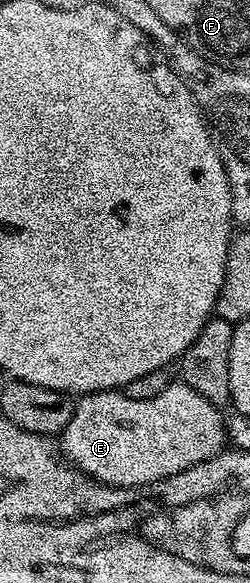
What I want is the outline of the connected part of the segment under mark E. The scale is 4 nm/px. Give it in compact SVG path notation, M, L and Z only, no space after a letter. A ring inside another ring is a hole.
M181 382L170 383L164 390L160 390L160 394L156 394L156 398L140 398L139 400L136 398L128 398L118 390L92 392L83 395L81 399L75 403L72 422L68 422L68 426L60 434L60 452L69 463L73 464L74 467L78 469L78 471L85 472L90 479L98 480L101 484L108 485L109 488L145 489L147 486L160 482L172 474L180 474L200 462L208 462L208 458L217 456L219 452L227 447L226 420L224 416L221 416L218 412L221 412L219 405L208 402L208 398L200 398L200 394L196 394L196 390L192 390L188 385Z

